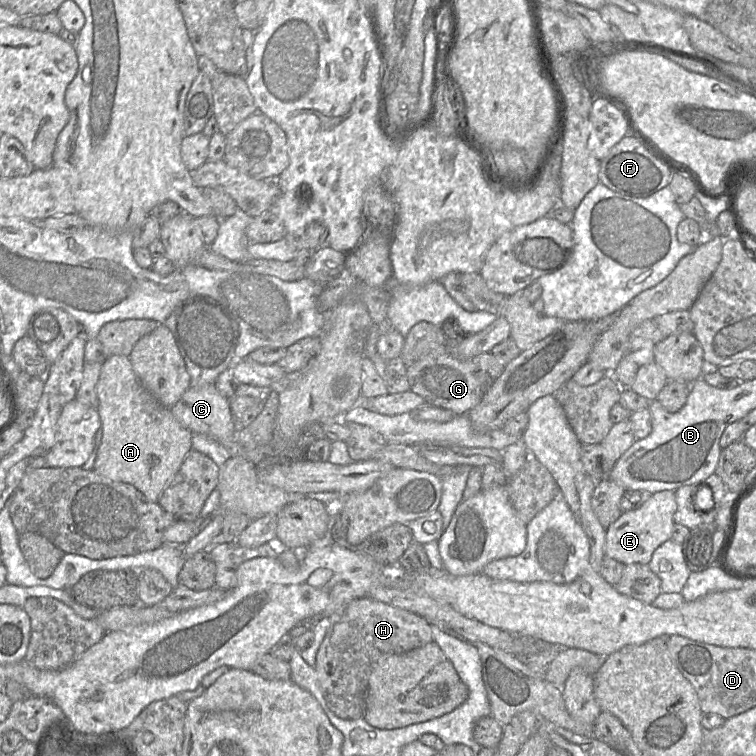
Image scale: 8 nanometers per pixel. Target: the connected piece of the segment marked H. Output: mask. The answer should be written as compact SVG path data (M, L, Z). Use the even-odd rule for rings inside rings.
M369 597L358 598L330 615L330 627L317 651L315 670L322 695L330 711L343 719L363 718L369 676L383 657L403 654L433 642L431 625L419 615Z

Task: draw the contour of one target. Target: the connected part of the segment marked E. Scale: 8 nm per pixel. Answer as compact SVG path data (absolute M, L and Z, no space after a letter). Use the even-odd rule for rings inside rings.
M663 490L652 494L639 508L622 512L606 529L605 556L624 565L648 564L654 551L671 538L676 510L675 491Z

